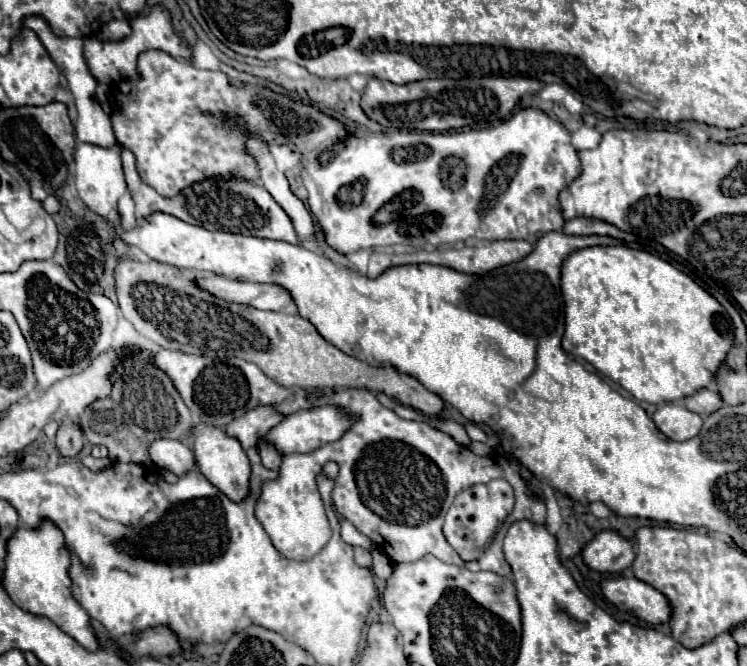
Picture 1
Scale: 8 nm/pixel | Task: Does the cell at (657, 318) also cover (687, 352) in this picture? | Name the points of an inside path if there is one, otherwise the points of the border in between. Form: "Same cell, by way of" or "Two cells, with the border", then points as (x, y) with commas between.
Same cell, by way of (669, 337)

